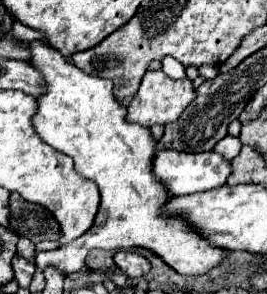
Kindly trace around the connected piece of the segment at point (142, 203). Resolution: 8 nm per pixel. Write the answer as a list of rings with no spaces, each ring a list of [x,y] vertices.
[[[40,41],[26,43],[32,51],[32,65],[46,79],[46,95],[38,97],[38,113],[34,115],[34,127],[38,135],[74,159],[74,167],[86,179],[92,179],[100,189],[100,209],[96,221],[82,237],[60,245],[56,251],[42,251],[36,255],[40,271],[46,267],[58,269],[62,275],[76,273],[84,267],[88,251],[98,249],[132,249],[142,247],[158,255],[180,275],[204,275],[218,267],[226,257],[222,247],[216,247],[190,223],[184,215],[162,217],[162,209],[170,199],[170,193],[162,183],[156,183],[150,163],[158,141],[154,141],[148,127],[126,123],[126,107],[114,99],[110,79],[100,79],[78,71],[76,65],[68,63],[56,49]]]

